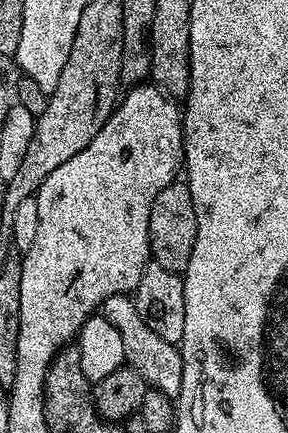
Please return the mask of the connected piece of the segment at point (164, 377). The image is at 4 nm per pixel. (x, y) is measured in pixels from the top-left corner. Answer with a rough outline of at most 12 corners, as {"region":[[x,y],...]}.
{"region":[[129,294],[102,302],[126,363],[147,388],[176,397],[181,350],[144,325]]}

